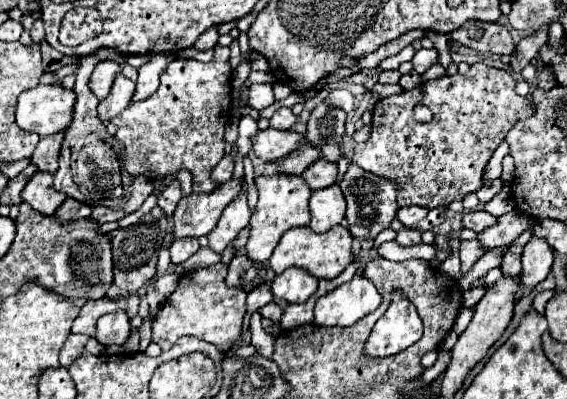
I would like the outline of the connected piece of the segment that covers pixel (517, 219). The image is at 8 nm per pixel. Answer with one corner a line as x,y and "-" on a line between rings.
513,210
509,214
503,214
495,226
483,230
477,238
485,248
507,248
511,246
511,242
515,242
515,238
519,238
519,234
529,228
533,228
531,218
527,218
527,214
523,212

